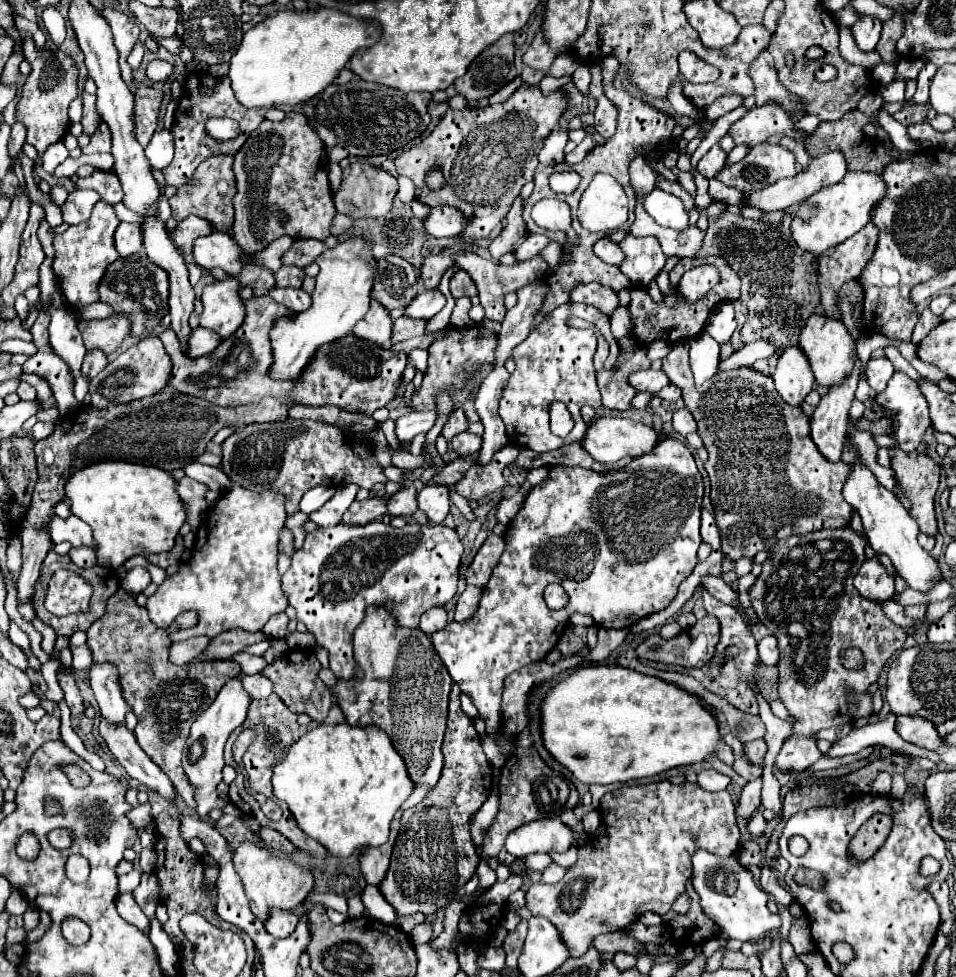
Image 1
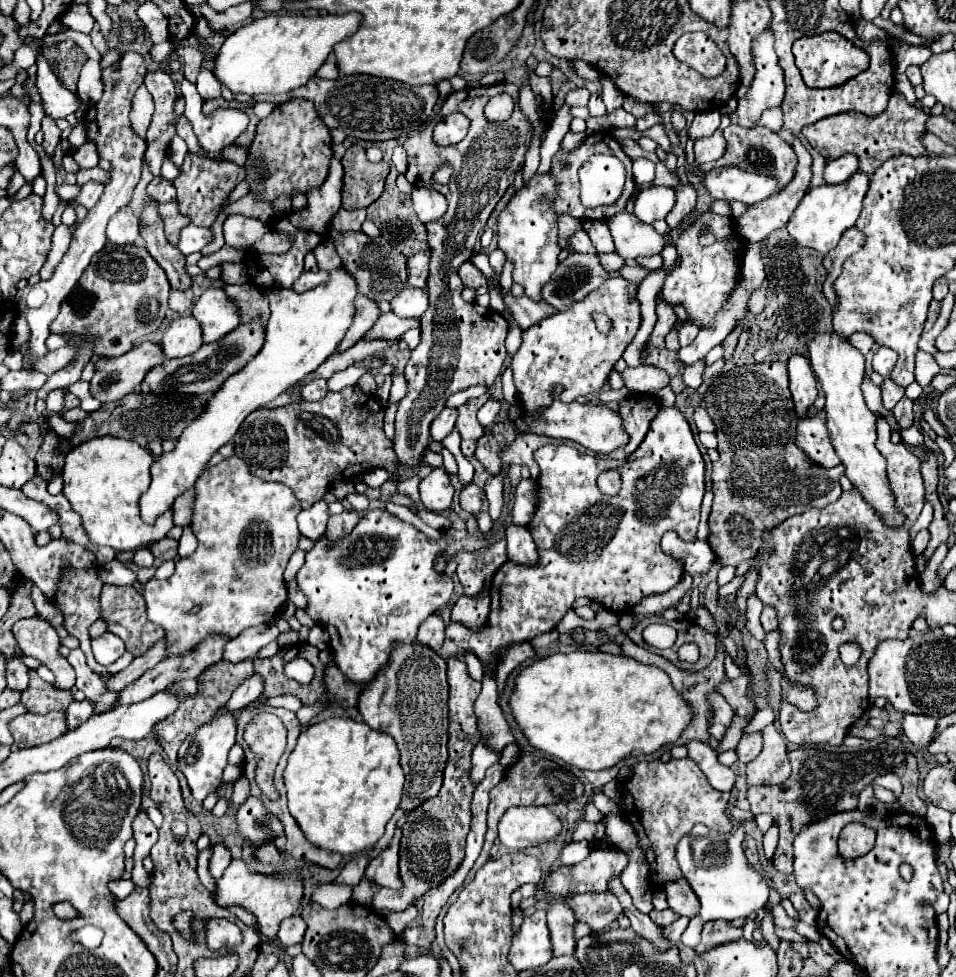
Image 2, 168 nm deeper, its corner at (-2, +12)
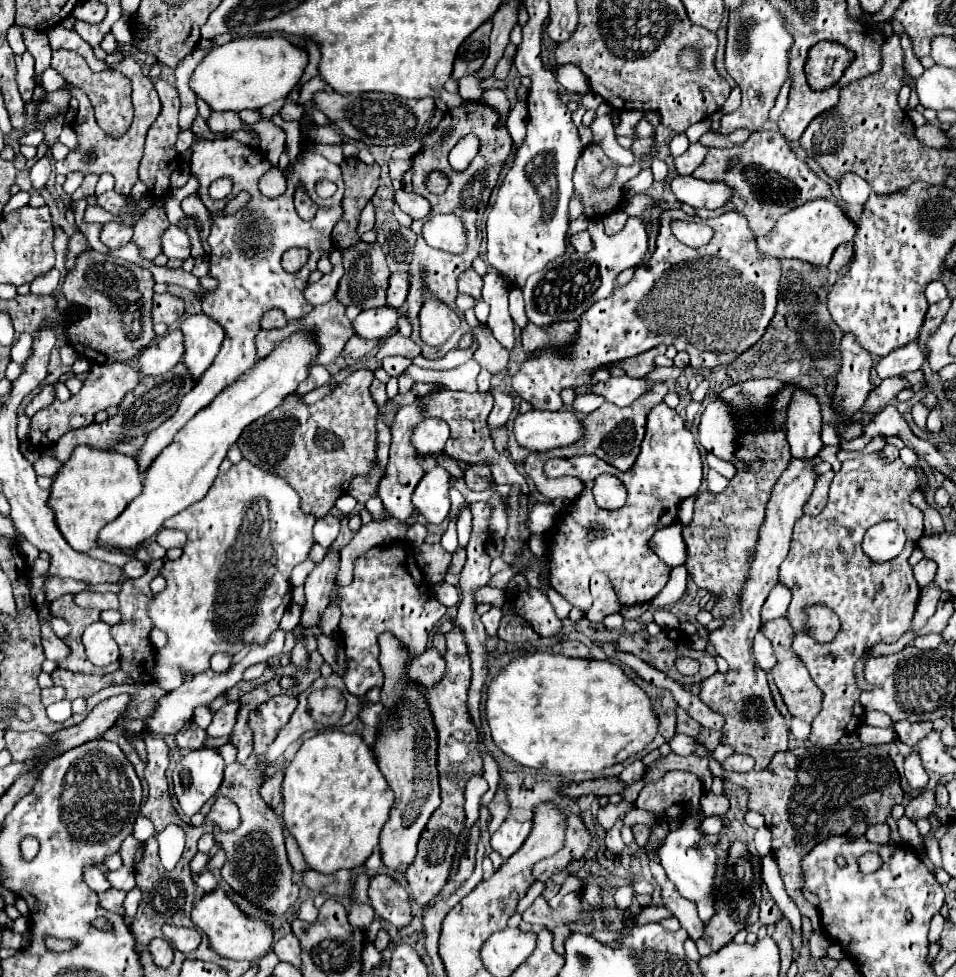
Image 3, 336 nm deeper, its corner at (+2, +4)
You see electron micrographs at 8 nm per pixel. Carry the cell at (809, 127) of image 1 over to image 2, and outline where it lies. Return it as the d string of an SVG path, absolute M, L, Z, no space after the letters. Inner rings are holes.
M776 107L776 109L766 109L764 113L762 113L762 117L760 117L760 121L756 123L756 127L768 127L768 129L772 129L774 133L778 133L780 129L782 129L782 109L780 107Z

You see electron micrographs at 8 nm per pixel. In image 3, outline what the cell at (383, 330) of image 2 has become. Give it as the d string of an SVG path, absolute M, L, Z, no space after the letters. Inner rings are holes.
M350 337L348 343L342 349L342 357L350 357L350 359L360 359L364 355L368 355L370 351L374 351L378 345L378 341L364 341L360 337Z

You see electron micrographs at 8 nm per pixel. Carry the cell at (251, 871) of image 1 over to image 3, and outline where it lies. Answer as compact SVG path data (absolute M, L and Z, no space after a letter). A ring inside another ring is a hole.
M216 887L214 891L206 893L196 909L192 911L192 923L196 927L200 927L210 941L210 949L216 951L216 955L226 957L226 959L234 959L234 961L256 961L258 957L264 957L270 949L272 943L272 929L268 925L264 925L262 921L254 921L250 917L246 917L228 897L226 893Z

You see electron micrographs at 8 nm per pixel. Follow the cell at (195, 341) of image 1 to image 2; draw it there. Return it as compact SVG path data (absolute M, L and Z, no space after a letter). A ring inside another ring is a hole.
M192 315L174 319L160 339L166 357L186 357L202 347L202 327Z

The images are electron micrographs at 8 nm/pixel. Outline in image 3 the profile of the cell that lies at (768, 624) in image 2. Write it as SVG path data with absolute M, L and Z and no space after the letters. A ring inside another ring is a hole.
M776 583L774 589L770 591L764 607L762 607L762 619L770 621L770 619L784 617L786 611L788 611L790 601L792 601L792 593L788 591L788 587L782 585L782 583Z

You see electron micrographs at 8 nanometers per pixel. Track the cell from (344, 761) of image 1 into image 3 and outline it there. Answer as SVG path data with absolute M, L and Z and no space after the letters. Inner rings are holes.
M326 731L302 743L296 757L284 771L282 783L282 819L288 833L296 839L306 863L318 873L336 873L340 869L356 869L378 847L378 837L388 821L392 807L392 789L380 773L372 749L362 741L360 735L348 735L342 731Z

